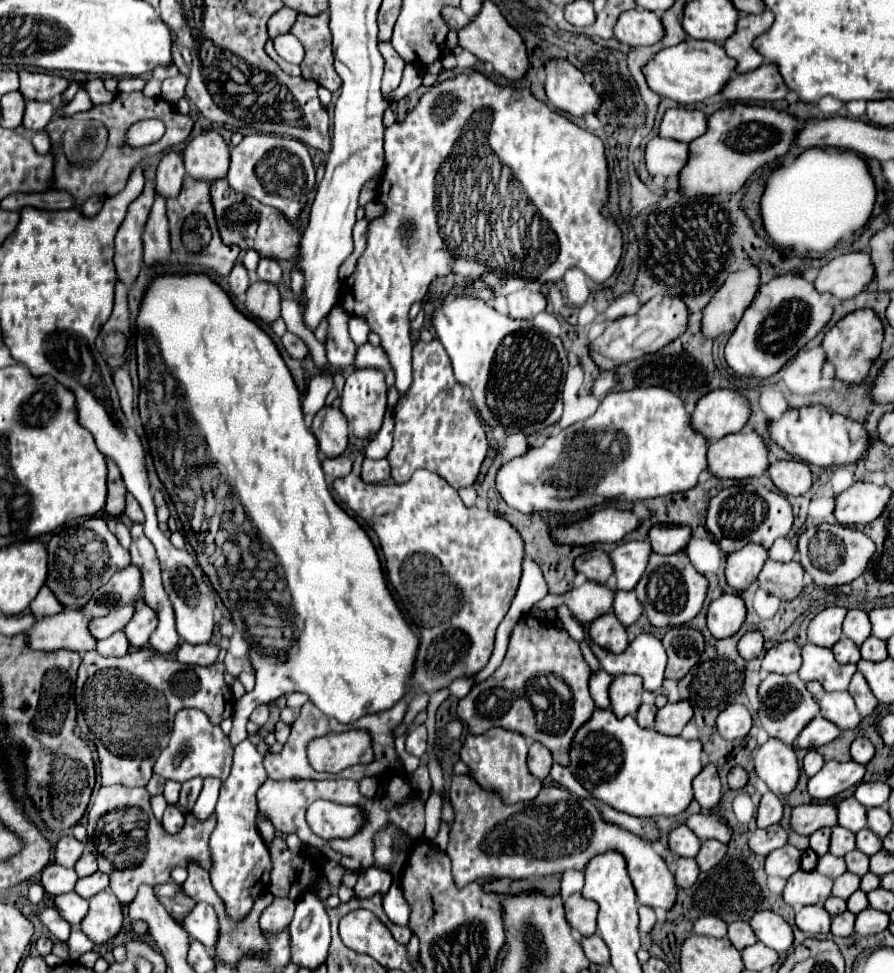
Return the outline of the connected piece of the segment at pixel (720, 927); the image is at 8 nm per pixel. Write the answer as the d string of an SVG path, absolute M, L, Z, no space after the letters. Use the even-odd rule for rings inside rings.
M702 916L694 922L694 932L712 938L726 938L726 922L718 920L716 916Z

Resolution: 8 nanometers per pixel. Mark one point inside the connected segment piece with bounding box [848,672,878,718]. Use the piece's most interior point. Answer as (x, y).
(865, 702)

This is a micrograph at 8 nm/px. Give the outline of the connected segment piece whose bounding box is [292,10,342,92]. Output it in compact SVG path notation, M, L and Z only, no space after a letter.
M328 10L318 16L298 14L292 34L302 42L306 56L300 64L302 78L314 80L330 92L340 88L340 78L334 70L332 60L332 44L330 44L330 28L328 28Z

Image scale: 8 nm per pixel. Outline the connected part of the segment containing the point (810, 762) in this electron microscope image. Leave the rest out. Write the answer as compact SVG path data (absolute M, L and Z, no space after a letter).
M808 750L808 754L804 756L804 762L802 762L802 768L806 772L806 776L814 776L824 764L824 758L816 752L816 750Z

